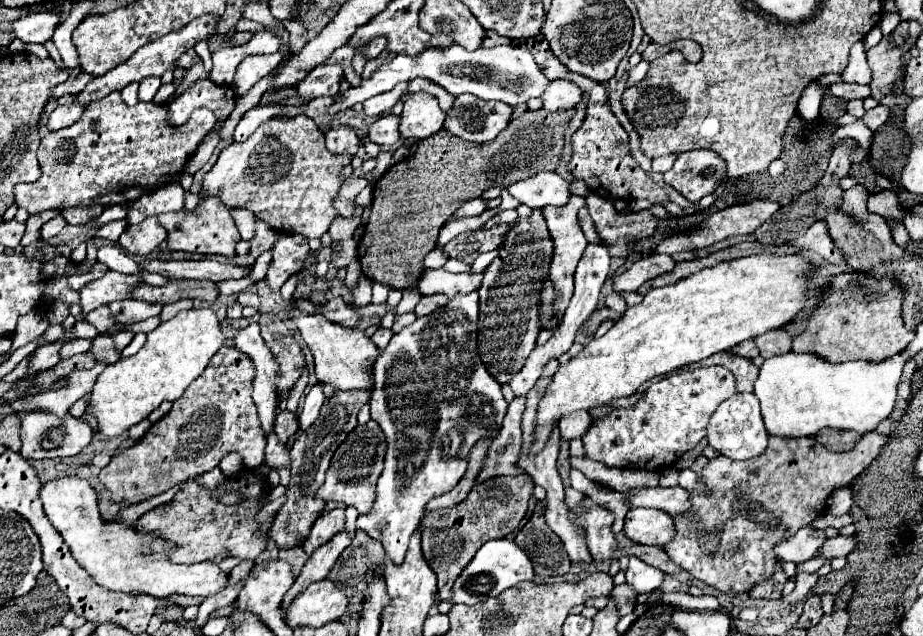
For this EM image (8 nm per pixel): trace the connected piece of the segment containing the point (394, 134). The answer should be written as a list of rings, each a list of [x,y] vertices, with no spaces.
[[[389,114],[389,116],[381,116],[377,118],[369,128],[367,128],[367,136],[371,142],[379,144],[379,146],[393,146],[401,140],[399,134],[399,116]]]

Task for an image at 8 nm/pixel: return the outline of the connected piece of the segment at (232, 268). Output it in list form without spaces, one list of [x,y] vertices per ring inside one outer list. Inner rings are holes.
[[[143,260],[141,268],[157,272],[165,278],[195,278],[195,280],[237,280],[251,272],[251,266],[221,264],[217,260]]]

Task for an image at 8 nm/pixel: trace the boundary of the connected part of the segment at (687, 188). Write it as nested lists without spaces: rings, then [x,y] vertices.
[[[713,150],[681,152],[673,168],[663,174],[665,184],[675,188],[689,202],[699,202],[703,196],[713,194],[725,178],[725,162]]]

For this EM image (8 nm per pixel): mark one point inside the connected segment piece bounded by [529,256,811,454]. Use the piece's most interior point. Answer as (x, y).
(706, 313)

